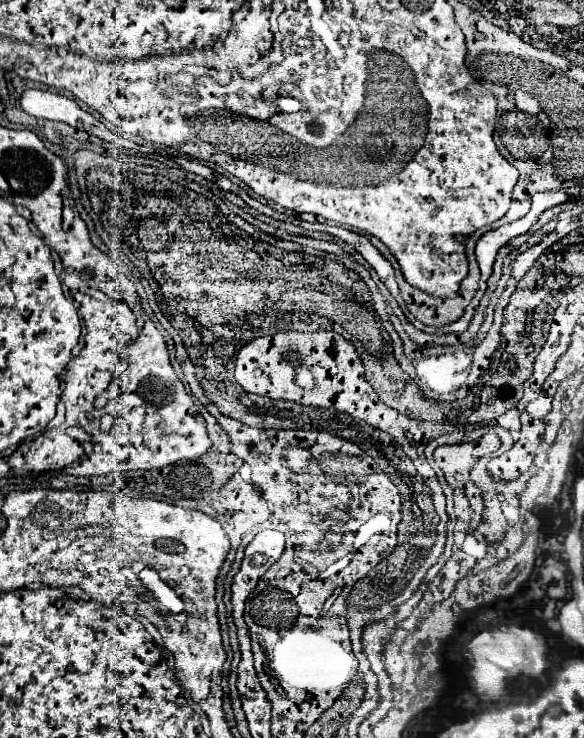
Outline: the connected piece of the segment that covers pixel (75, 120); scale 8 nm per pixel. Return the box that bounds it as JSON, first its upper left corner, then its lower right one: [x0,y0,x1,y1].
[19,90,127,146]

